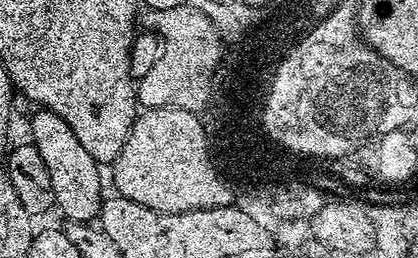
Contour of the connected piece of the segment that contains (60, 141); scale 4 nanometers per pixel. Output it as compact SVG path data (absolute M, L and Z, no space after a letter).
M37 110L33 116L33 136L31 143L39 150L47 171L51 174L51 186L55 186L56 207L61 208L66 221L74 220L80 224L96 221L101 214L103 195L101 196L101 172L97 160L79 146L75 130L59 118L59 114Z

